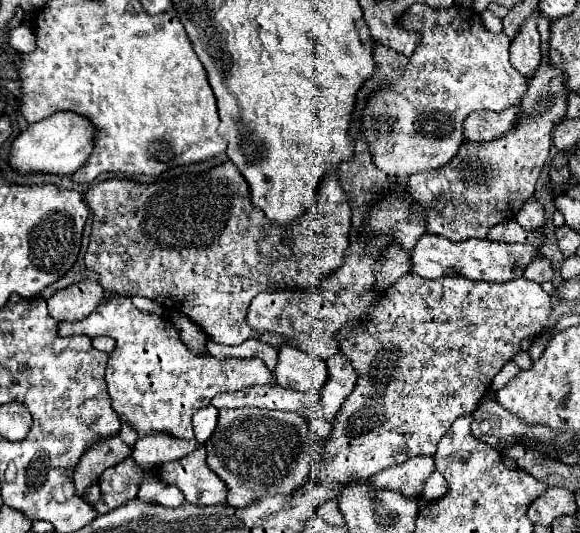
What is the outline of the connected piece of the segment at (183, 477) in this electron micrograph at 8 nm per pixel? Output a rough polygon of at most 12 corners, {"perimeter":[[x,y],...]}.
{"perimeter":[[206,449],[154,469],[188,503],[220,505],[226,485],[206,465]]}

